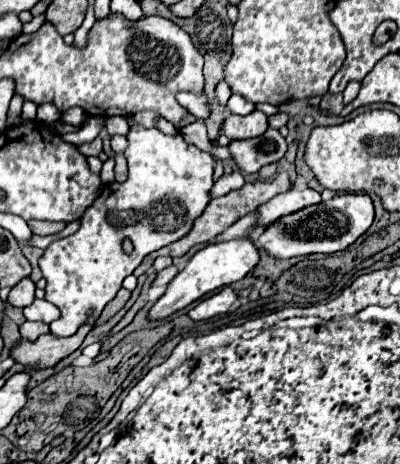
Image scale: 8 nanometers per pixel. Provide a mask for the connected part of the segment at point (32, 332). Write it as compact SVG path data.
M26 321L24 325L20 325L20 335L28 337L28 339L40 337L42 333L48 333L48 331L50 331L50 327L44 325L44 323L30 323L30 321Z

